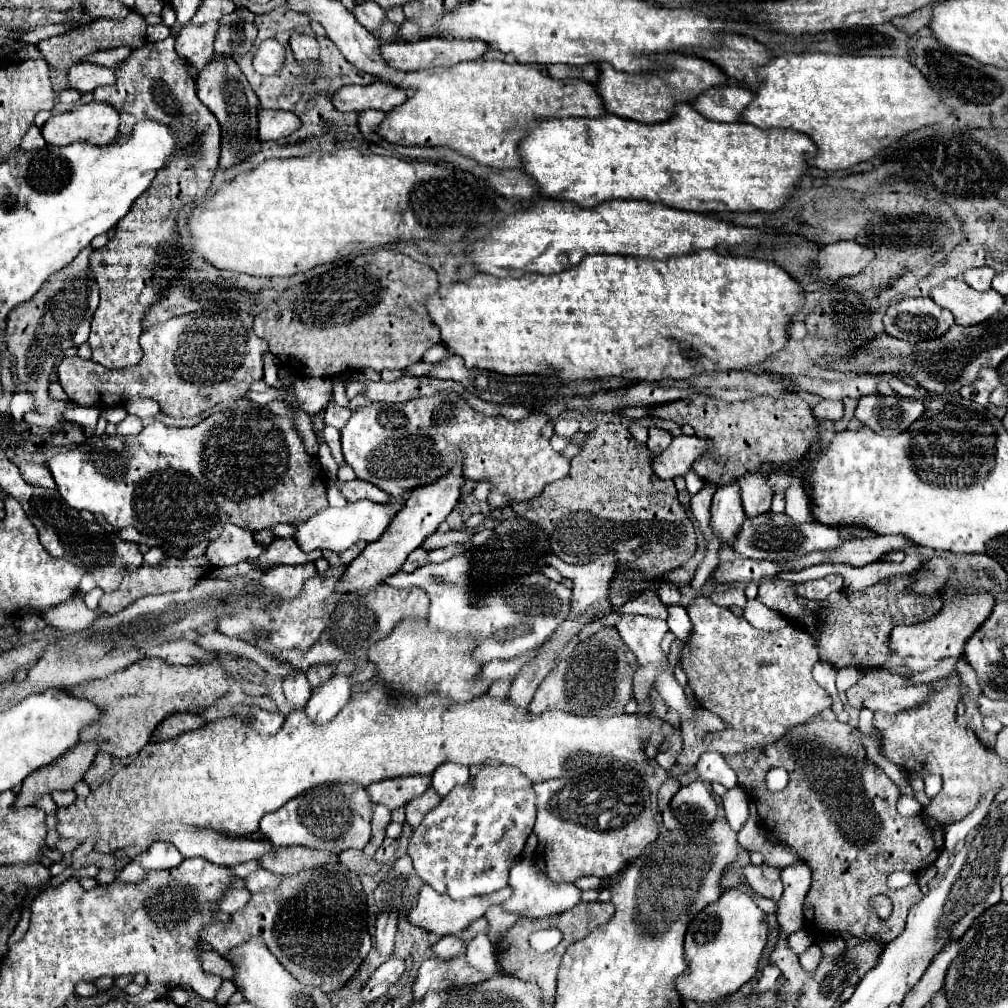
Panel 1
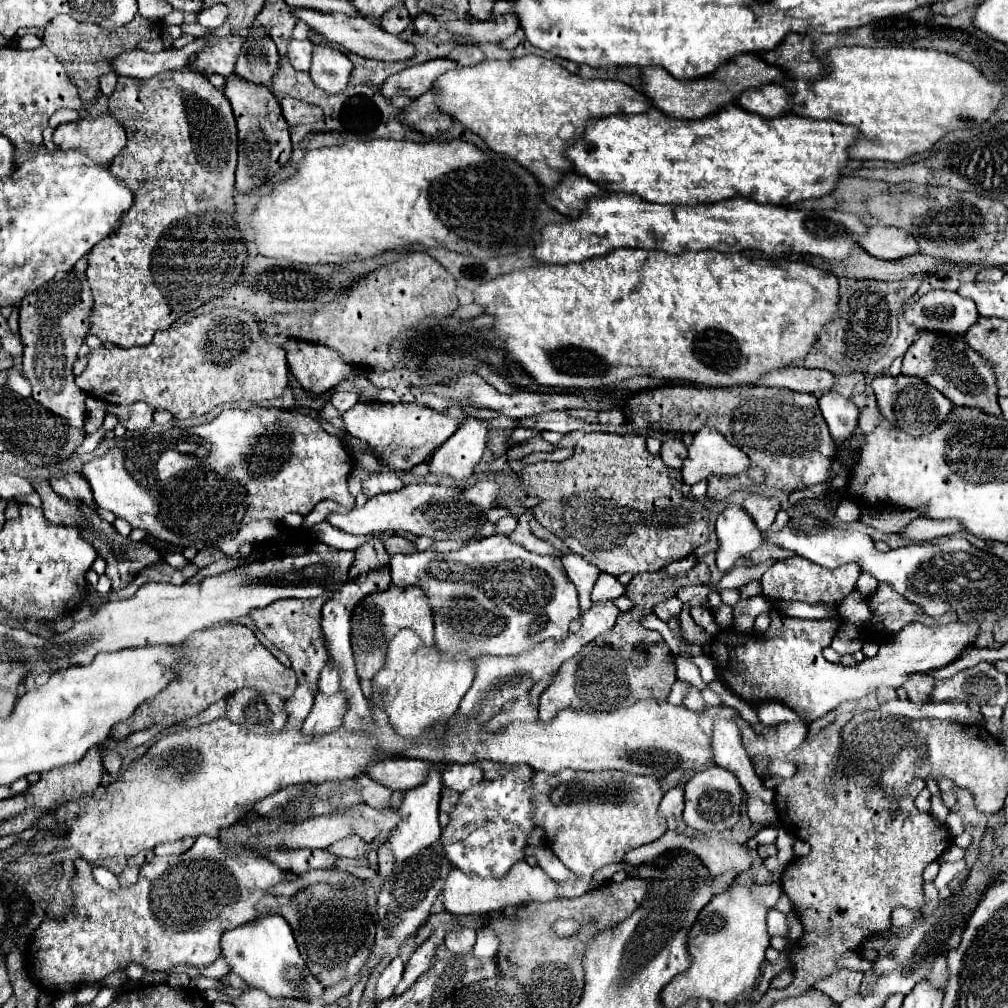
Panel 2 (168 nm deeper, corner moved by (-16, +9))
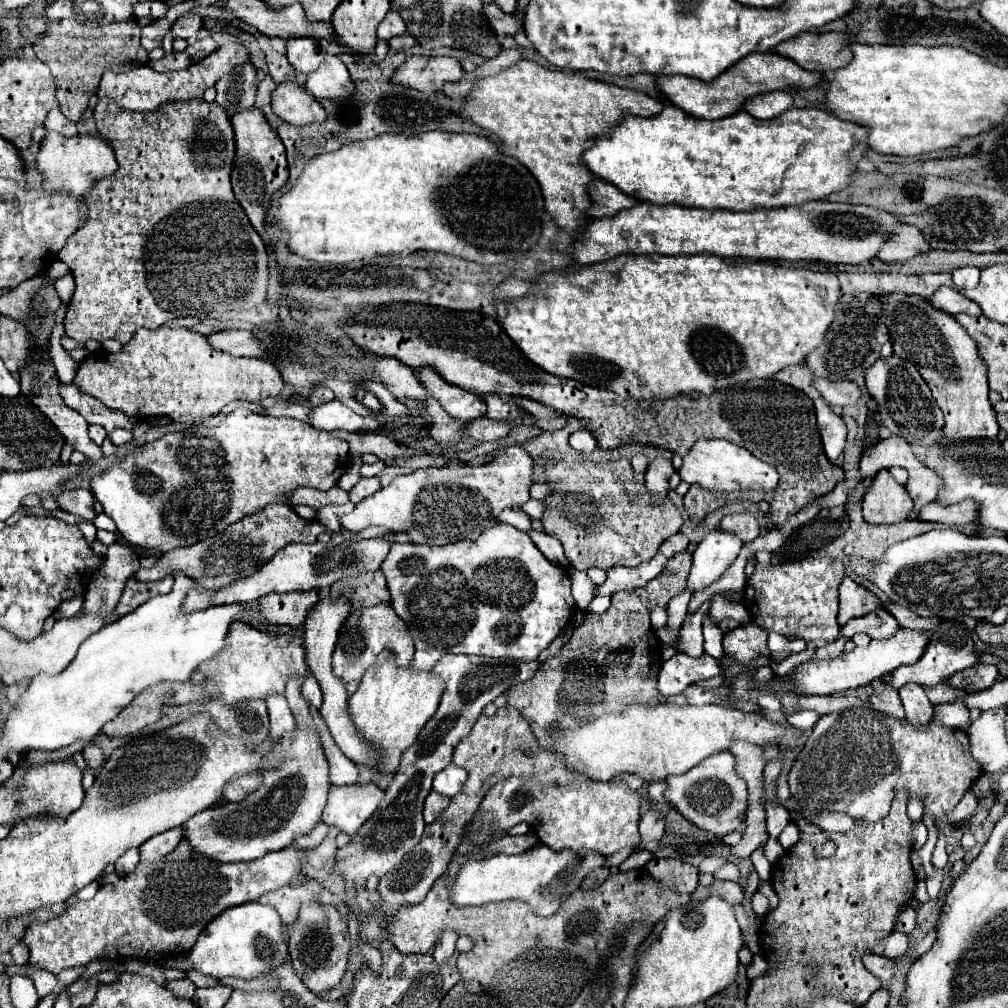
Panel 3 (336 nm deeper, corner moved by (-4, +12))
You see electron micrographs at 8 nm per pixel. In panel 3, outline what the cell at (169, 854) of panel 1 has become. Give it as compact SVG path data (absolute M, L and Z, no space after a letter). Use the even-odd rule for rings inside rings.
M176 827L176 829L168 829L166 833L160 833L160 835L152 837L152 839L148 839L140 847L142 861L156 861L156 859L164 857L166 853L170 853L182 841L182 835L184 833L180 833L180 827Z

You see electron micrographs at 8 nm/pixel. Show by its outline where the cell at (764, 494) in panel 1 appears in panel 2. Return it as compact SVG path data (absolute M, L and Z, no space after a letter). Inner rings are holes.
M748 494L746 500L742 502L742 508L748 512L748 516L754 520L756 528L760 532L768 530L770 524L774 522L778 510L780 510L780 502L774 498L764 498L758 494Z

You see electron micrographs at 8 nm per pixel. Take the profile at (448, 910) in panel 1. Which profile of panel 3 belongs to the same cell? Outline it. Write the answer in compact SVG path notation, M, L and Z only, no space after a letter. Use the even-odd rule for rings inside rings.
M538 845L522 855L498 853L484 861L470 859L460 865L458 873L452 879L450 901L456 907L466 907L466 905L498 903L506 899L522 899L528 901L528 905L536 915L548 917L556 913L562 901L580 887L580 881L596 867L602 867L602 863L604 857L600 857L600 853L574 855L568 849L556 853L546 845Z

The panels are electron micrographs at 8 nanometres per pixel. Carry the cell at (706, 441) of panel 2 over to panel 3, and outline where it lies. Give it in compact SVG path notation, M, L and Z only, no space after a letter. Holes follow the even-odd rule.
M698 439L692 449L686 453L684 463L678 471L680 479L686 483L704 485L710 491L746 491L746 489L760 489L768 491L778 485L778 473L774 467L756 459L748 449L738 447L724 439Z

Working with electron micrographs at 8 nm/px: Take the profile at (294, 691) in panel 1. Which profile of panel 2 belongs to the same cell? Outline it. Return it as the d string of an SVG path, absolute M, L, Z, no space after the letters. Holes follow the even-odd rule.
M298 684L296 692L284 700L286 712L288 712L288 720L286 726L288 728L300 728L304 718L308 716L310 708L314 704L314 690L308 684Z

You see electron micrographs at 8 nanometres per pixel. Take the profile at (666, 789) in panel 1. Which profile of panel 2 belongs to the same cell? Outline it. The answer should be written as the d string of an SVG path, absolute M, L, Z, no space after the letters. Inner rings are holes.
M678 784L664 794L664 798L658 806L658 814L660 814L660 818L670 820L670 818L682 816L682 808L684 808L684 790L682 790L682 784Z

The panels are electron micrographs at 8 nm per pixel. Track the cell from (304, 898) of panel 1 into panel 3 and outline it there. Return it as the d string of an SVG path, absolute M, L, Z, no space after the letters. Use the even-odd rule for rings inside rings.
M304 905L296 919L296 925L292 925L292 933L288 933L288 951L294 971L312 993L330 991L340 983L348 963L350 933L346 921L340 919L340 915L330 915L328 909L322 909L318 905Z

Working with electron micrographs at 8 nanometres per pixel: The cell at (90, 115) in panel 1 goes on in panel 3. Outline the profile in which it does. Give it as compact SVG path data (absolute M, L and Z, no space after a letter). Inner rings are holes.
M48 131L42 139L36 165L44 177L44 187L48 191L70 191L76 195L84 195L92 187L94 179L112 175L118 169L114 149L108 145L108 141L104 141L104 137L82 133L76 137L64 137L54 131Z

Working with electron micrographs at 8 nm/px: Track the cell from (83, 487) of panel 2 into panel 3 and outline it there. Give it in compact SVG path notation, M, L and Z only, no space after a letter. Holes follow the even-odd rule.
M68 489L68 491L62 491L58 497L58 507L68 511L68 513L74 513L74 515L80 515L84 519L94 519L96 513L94 513L94 495L88 491L88 489Z

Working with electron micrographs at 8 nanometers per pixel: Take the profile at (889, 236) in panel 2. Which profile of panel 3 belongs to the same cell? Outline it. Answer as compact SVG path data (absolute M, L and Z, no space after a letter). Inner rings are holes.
M902 225L900 231L892 233L892 237L888 241L884 241L884 245L880 247L880 253L876 255L880 261L908 261L914 255L920 255L924 251L928 251L928 243L924 241L922 233L912 227L912 225Z

